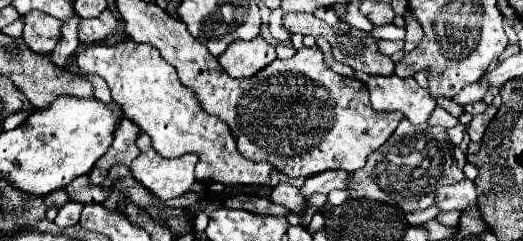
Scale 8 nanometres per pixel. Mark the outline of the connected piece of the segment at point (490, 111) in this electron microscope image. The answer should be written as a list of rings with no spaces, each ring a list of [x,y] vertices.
[[[489,104],[489,106],[487,106],[487,110],[485,110],[483,114],[473,116],[473,120],[471,120],[471,122],[469,122],[469,126],[467,126],[467,134],[471,136],[471,140],[473,140],[473,142],[481,142],[483,132],[485,132],[485,128],[489,126],[489,122],[493,120],[495,112],[497,112],[497,108],[495,108],[493,104]]]

